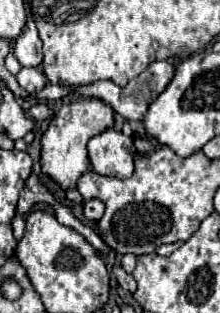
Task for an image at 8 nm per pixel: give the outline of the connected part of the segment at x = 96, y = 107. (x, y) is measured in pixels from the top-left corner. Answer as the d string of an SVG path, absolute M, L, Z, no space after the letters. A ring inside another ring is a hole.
M79 99L63 103L59 113L51 119L47 131L41 135L41 171L47 173L61 189L75 189L83 173L91 171L87 141L105 129L113 127L113 109L101 99Z

